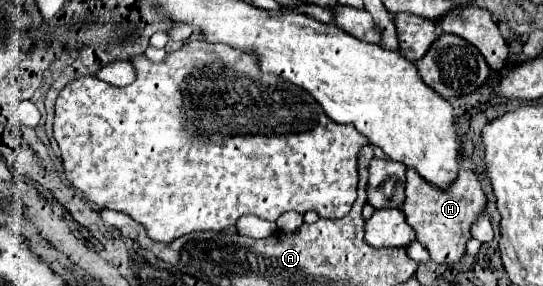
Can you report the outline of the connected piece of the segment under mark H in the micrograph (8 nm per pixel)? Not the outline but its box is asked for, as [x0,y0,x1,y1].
[402,156,486,264]

